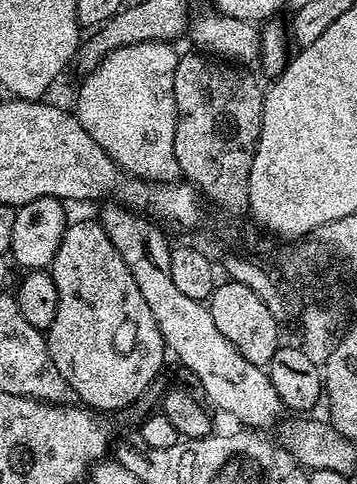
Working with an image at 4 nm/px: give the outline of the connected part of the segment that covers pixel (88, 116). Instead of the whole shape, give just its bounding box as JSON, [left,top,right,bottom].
[73,41,181,183]

